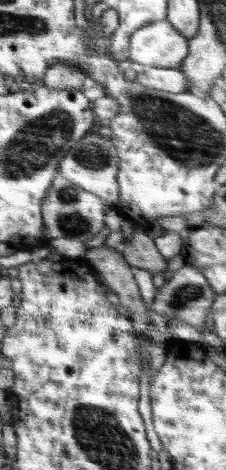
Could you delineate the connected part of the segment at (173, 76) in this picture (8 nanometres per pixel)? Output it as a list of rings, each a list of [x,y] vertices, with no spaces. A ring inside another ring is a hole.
[[[147,67],[141,74],[136,75],[134,80],[138,85],[166,91],[169,93],[183,93],[188,91],[188,81],[184,77],[180,67],[159,69]]]

